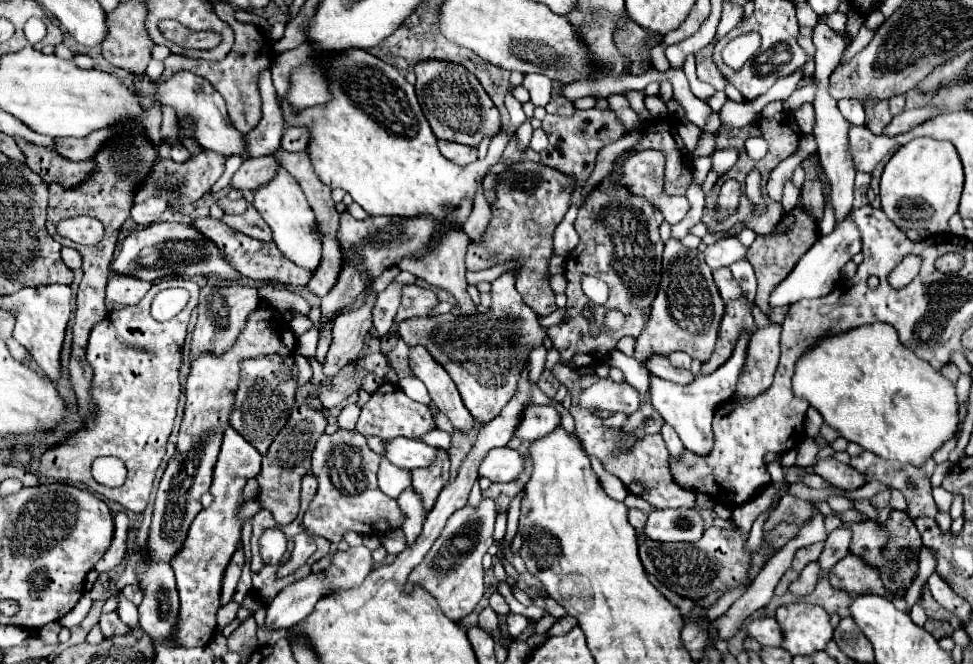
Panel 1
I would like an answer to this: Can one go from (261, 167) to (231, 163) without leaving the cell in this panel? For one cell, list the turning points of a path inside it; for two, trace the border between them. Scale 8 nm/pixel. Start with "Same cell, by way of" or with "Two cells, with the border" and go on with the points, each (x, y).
Two cells, with the border (230, 188), (230, 182), (232, 181), (233, 175), (240, 169), (243, 159)

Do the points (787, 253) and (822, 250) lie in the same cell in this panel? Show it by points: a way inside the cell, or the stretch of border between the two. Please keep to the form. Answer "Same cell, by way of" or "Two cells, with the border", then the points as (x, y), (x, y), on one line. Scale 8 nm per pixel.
Two cells, with the border (774, 291), (776, 286), (790, 275), (795, 265), (800, 261), (800, 258), (806, 254), (807, 249), (810, 249), (811, 245), (814, 245), (820, 234)

